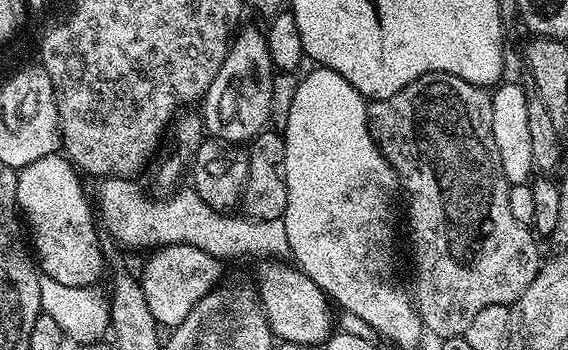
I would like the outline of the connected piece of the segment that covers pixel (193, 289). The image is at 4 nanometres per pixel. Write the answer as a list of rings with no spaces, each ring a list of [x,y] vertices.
[[[184,242],[172,246],[160,246],[150,255],[151,259],[143,266],[141,283],[145,300],[148,301],[149,312],[153,314],[158,325],[174,328],[193,312],[197,300],[220,285],[223,270],[220,259],[209,256],[209,252],[201,252],[201,248],[193,248]]]

